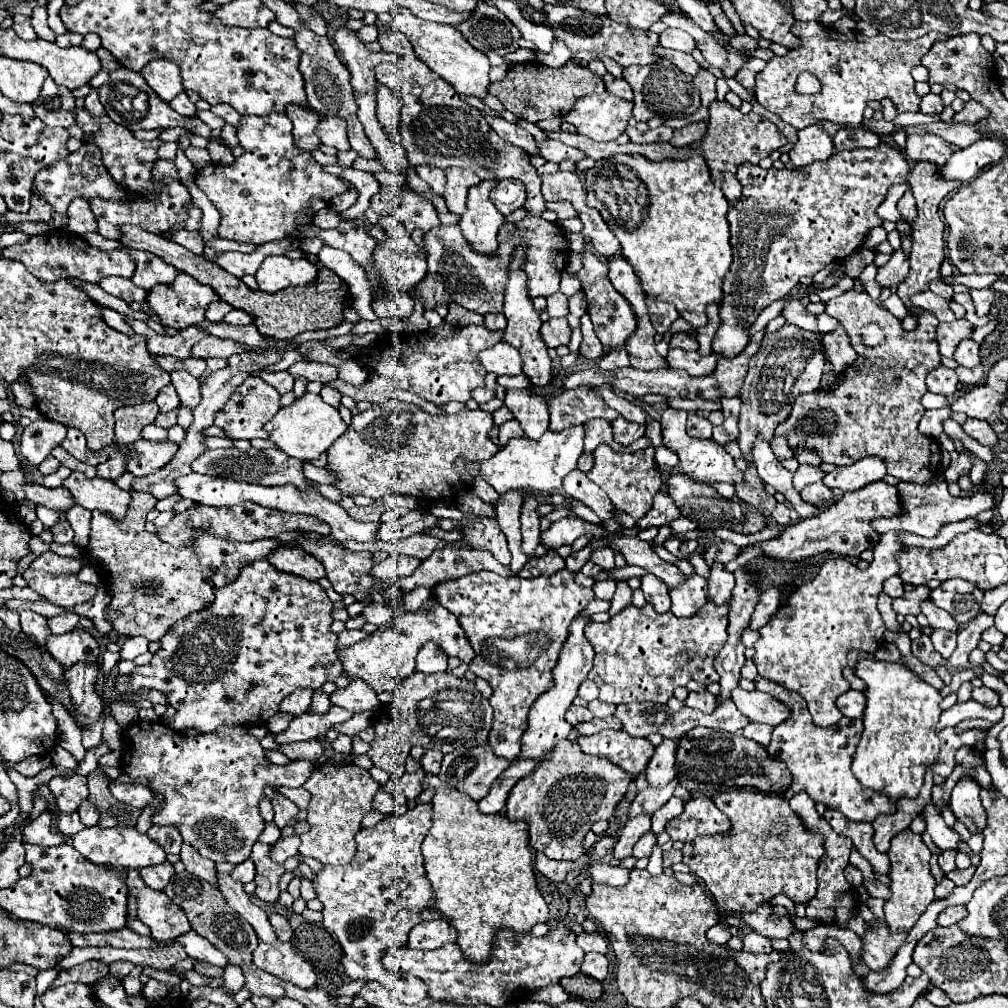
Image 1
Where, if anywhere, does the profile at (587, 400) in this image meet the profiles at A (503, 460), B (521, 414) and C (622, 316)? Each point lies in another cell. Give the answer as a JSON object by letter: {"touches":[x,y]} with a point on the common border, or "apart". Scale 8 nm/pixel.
{"A":{"touches":[565,428]},"B":{"touches":[549,415]},"C":"apart"}

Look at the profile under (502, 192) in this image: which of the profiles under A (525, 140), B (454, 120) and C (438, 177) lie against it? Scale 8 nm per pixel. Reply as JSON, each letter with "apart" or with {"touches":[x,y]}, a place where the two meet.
{"A":"apart","B":{"touches":[520,182]},"C":"apart"}

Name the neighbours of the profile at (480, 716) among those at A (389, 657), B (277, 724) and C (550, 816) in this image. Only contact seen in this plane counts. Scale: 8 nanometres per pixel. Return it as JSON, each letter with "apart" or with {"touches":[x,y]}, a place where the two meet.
{"A":{"touches":[402,680]},"B":"apart","C":"apart"}

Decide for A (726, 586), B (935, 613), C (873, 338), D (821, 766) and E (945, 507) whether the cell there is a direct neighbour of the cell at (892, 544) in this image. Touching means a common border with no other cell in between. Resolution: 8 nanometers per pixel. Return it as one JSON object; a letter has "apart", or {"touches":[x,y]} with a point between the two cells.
{"A":"apart","B":"apart","C":"apart","D":{"touches":[802,698]},"E":{"touches":[891,530]}}

